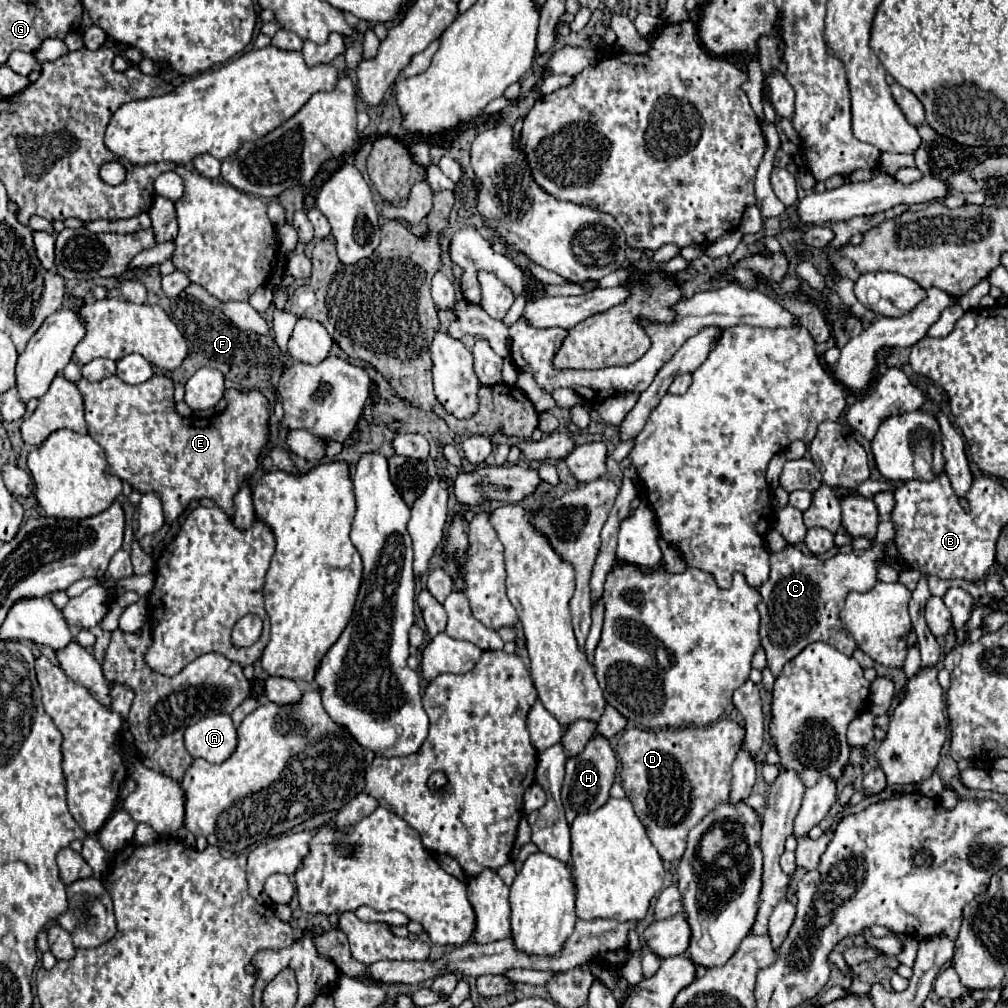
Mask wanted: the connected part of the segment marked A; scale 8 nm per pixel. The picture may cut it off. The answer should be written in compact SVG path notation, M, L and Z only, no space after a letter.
M215 714L215 716L207 716L203 720L199 720L197 724L189 726L185 730L185 748L193 758L203 758L211 764L221 764L223 760L227 760L233 750L237 746L237 728L231 722L229 714Z

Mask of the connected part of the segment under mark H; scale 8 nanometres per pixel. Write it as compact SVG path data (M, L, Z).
M599 736L599 738L589 740L585 750L579 756L569 758L565 770L567 772L565 772L565 780L563 780L563 788L561 788L561 800L563 800L567 824L571 824L575 820L575 816L593 812L609 800L609 790L615 782L615 772L617 772L617 758L615 758L615 752L613 752L609 740Z

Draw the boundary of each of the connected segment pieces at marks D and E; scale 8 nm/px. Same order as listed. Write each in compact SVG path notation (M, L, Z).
M723 718L705 728L677 730L625 730L617 744L621 760L621 784L635 814L647 828L649 840L663 860L679 860L687 834L731 792L731 764L743 738L743 726Z
M117 376L101 382L77 380L85 404L89 436L99 442L107 454L107 468L121 480L127 480L141 494L155 490L161 494L165 520L173 522L191 500L211 498L229 516L233 496L257 470L257 456L267 444L269 402L261 392L225 390L229 402L223 414L213 418L181 418L175 412L173 382L165 376L129 386Z

